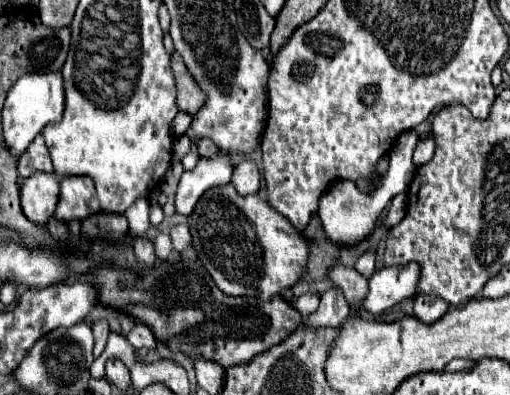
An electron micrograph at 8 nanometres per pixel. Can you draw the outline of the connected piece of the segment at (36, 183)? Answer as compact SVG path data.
M34 172L20 186L20 202L28 220L44 224L54 216L54 208L60 196L60 184L56 174Z

